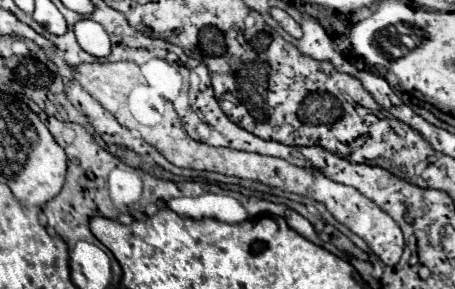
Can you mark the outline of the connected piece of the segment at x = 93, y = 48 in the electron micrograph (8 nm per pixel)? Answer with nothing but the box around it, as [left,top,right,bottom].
[74,20,110,58]

